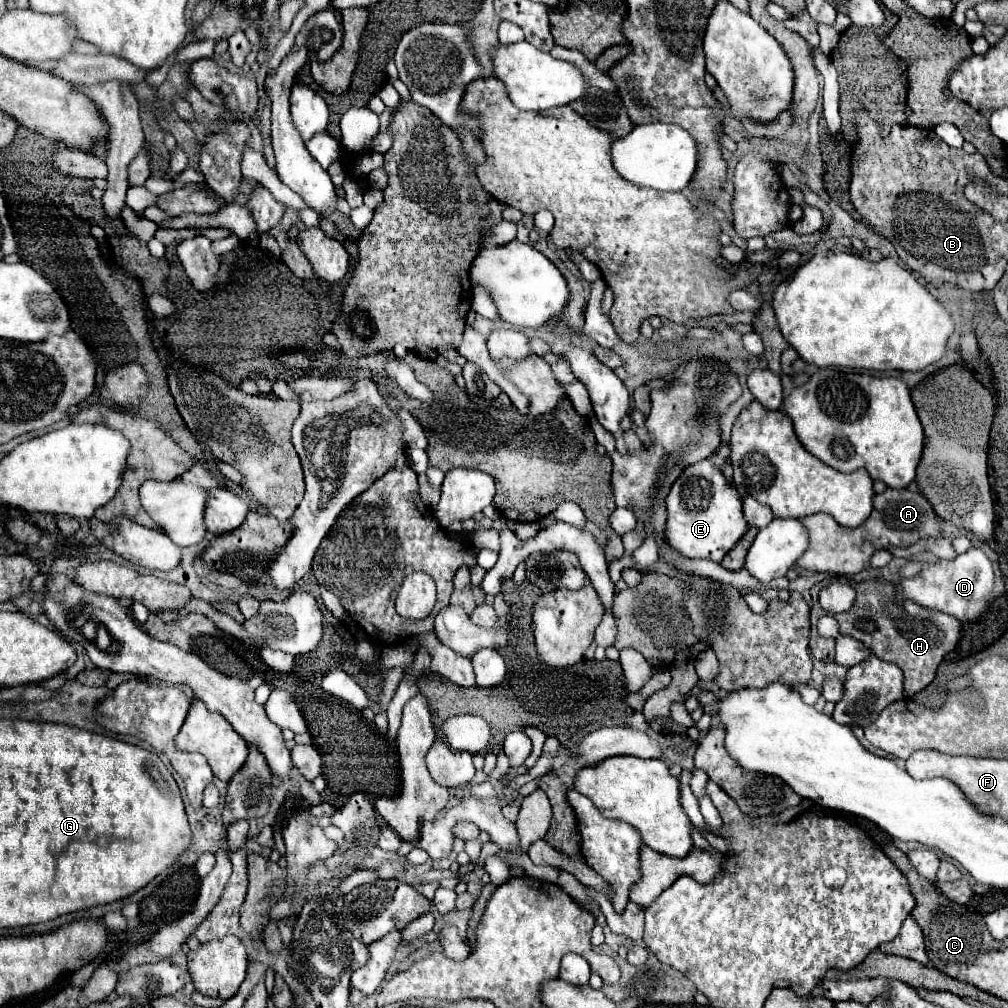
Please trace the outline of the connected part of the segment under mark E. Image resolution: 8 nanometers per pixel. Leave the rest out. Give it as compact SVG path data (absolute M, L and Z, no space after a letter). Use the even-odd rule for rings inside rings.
M723 445L711 457L687 467L667 495L667 541L689 559L711 559L719 563L749 529L743 515L743 499L737 487L721 473L727 457L729 447Z

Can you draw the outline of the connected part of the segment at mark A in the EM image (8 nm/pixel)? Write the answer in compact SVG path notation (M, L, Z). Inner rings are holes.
M885 489L883 493L873 497L873 513L869 519L855 527L843 527L835 523L829 513L815 513L801 519L803 525L809 529L811 545L809 551L797 561L801 569L811 569L819 573L833 573L833 575L855 575L869 567L869 559L879 549L889 547L909 547L921 539L939 539L943 537L941 519L935 515L931 503L921 493L913 493L909 489Z

